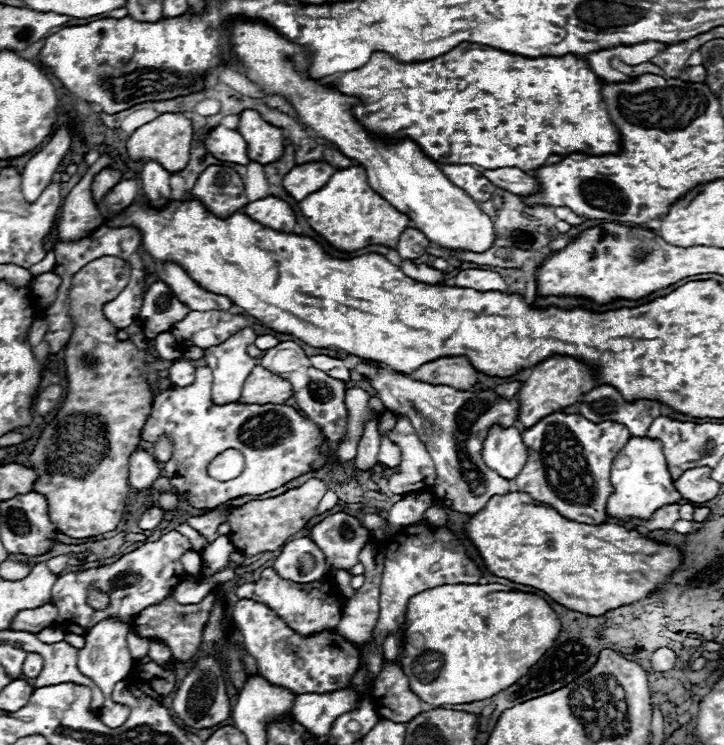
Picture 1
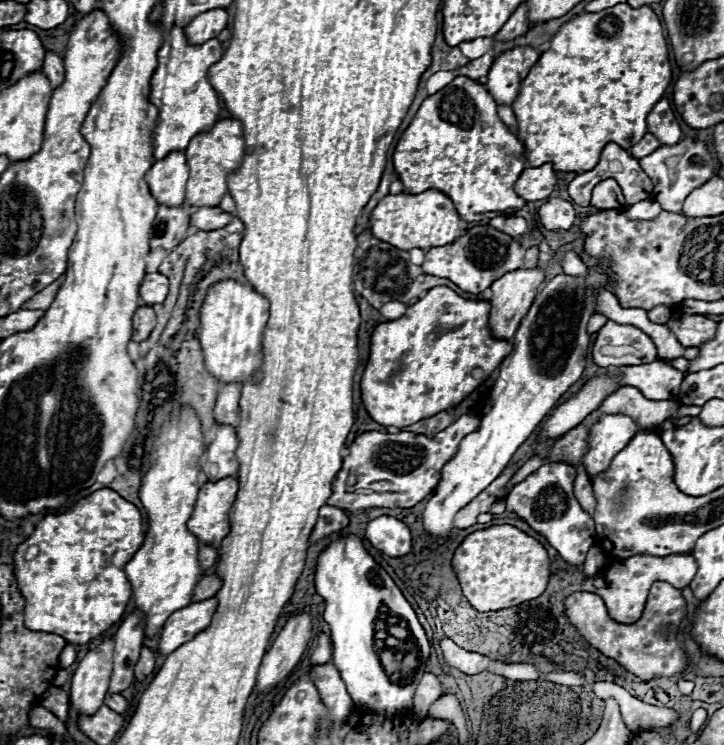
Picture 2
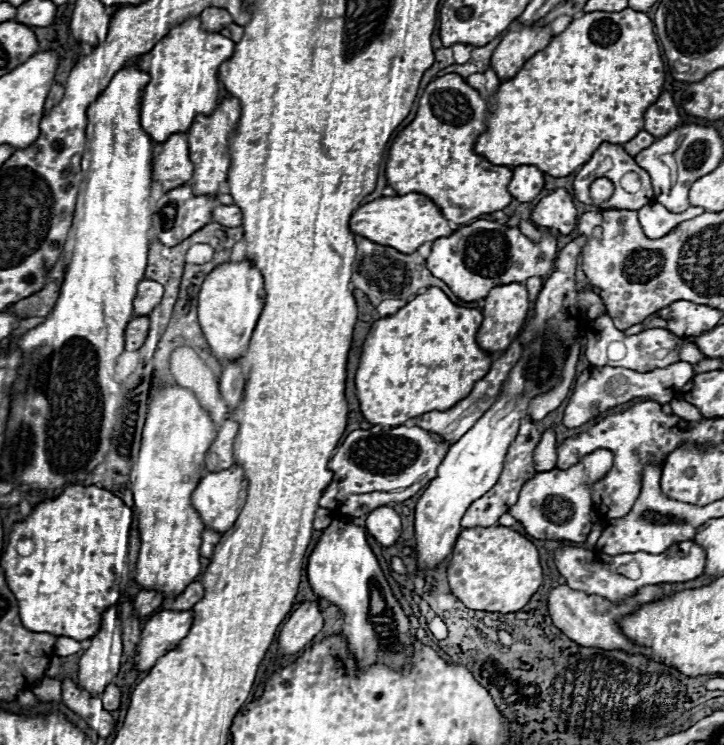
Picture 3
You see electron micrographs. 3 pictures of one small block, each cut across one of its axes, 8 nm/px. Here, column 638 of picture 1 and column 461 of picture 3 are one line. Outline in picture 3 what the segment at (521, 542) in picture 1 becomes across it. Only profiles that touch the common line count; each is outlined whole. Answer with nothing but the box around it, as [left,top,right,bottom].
[448,528,542,614]

